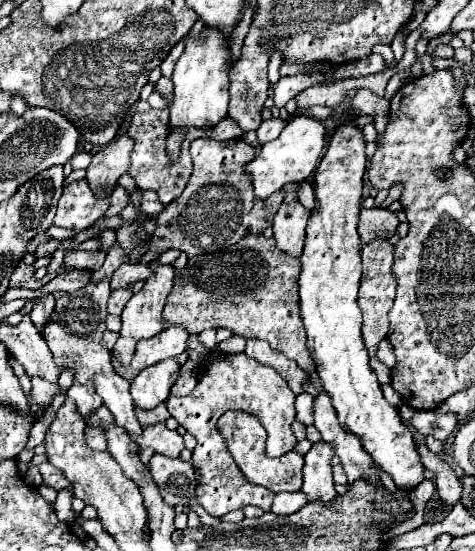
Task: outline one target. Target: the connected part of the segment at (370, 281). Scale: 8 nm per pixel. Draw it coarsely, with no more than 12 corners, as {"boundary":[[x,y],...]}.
{"boundary":[[363,242],[359,308],[363,340],[381,384],[391,370],[377,360],[395,300],[393,244]]}

